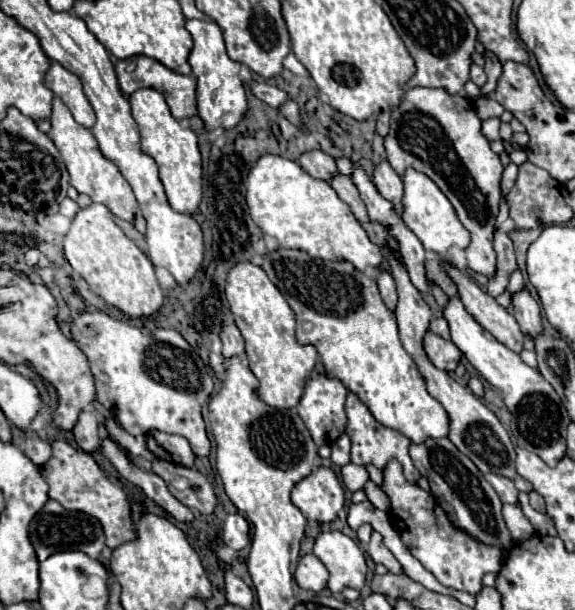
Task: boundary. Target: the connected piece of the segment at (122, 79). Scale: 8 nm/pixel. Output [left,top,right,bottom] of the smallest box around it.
[116,56,196,120]

